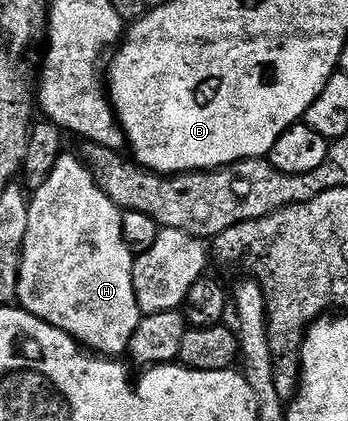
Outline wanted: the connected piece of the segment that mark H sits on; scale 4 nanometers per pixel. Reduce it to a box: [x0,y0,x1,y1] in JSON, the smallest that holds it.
[16,153,143,356]

